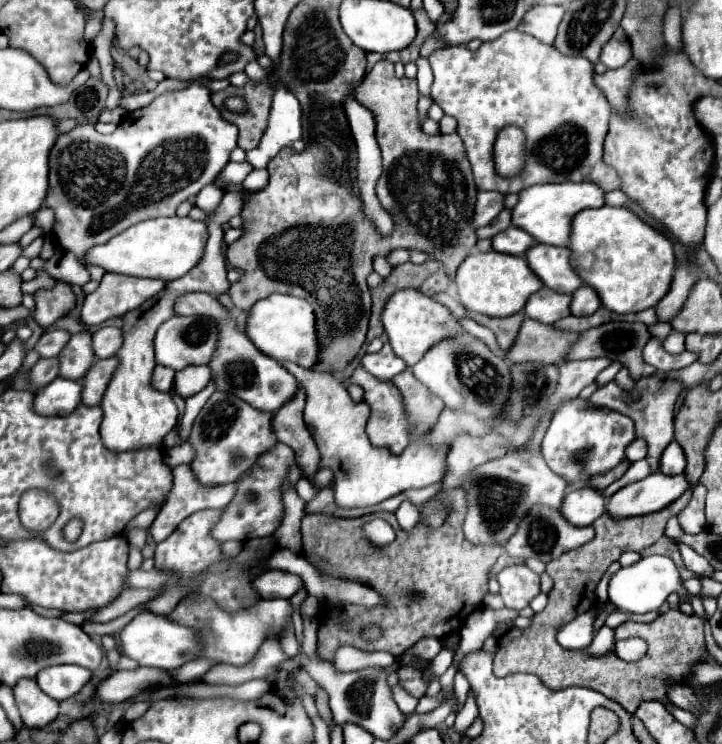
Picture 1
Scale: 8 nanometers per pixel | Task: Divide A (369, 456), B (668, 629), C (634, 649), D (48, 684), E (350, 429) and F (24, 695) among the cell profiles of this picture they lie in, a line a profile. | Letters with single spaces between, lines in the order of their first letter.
A E
B
C
D
F

